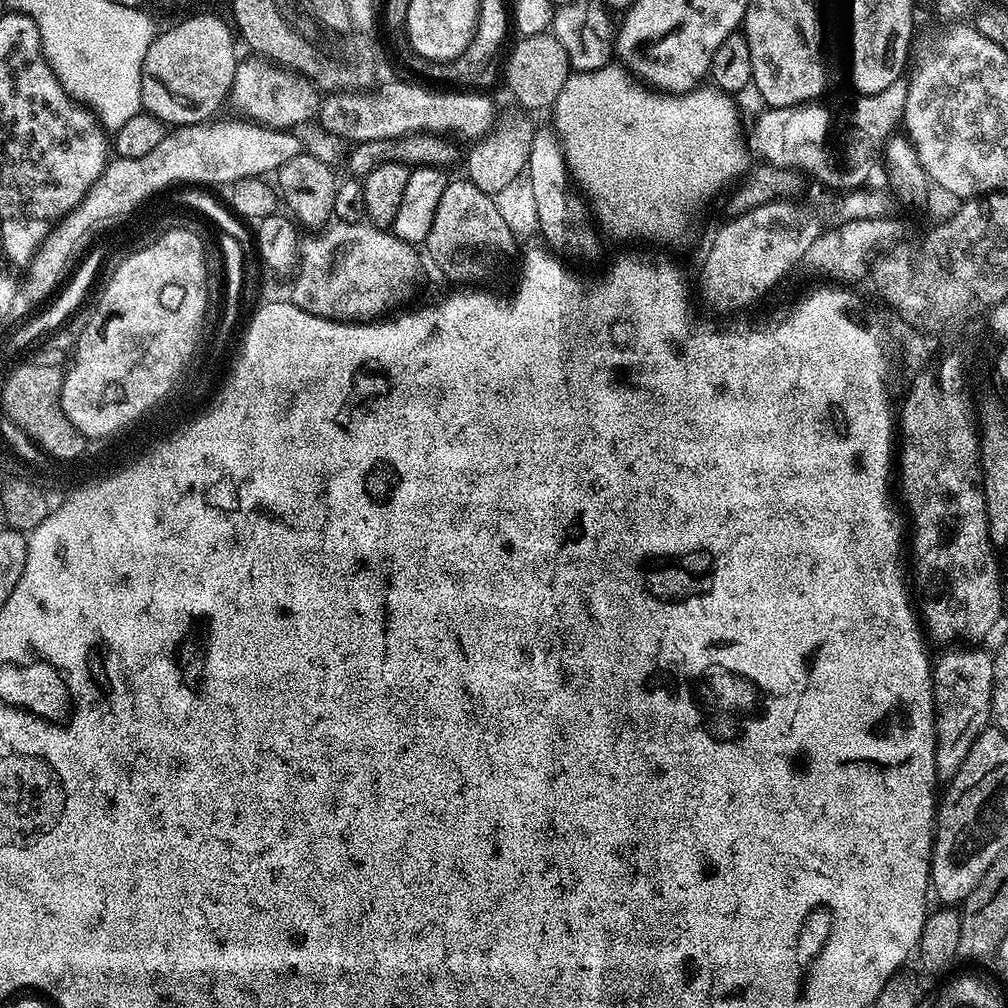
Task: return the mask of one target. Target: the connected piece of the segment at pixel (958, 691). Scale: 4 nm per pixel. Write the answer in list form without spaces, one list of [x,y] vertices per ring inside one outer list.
[[[963,646],[948,653],[944,662],[933,672],[933,692],[937,704],[936,715],[936,775],[944,782],[952,780],[962,766],[970,746],[985,731],[992,720],[993,655]]]

